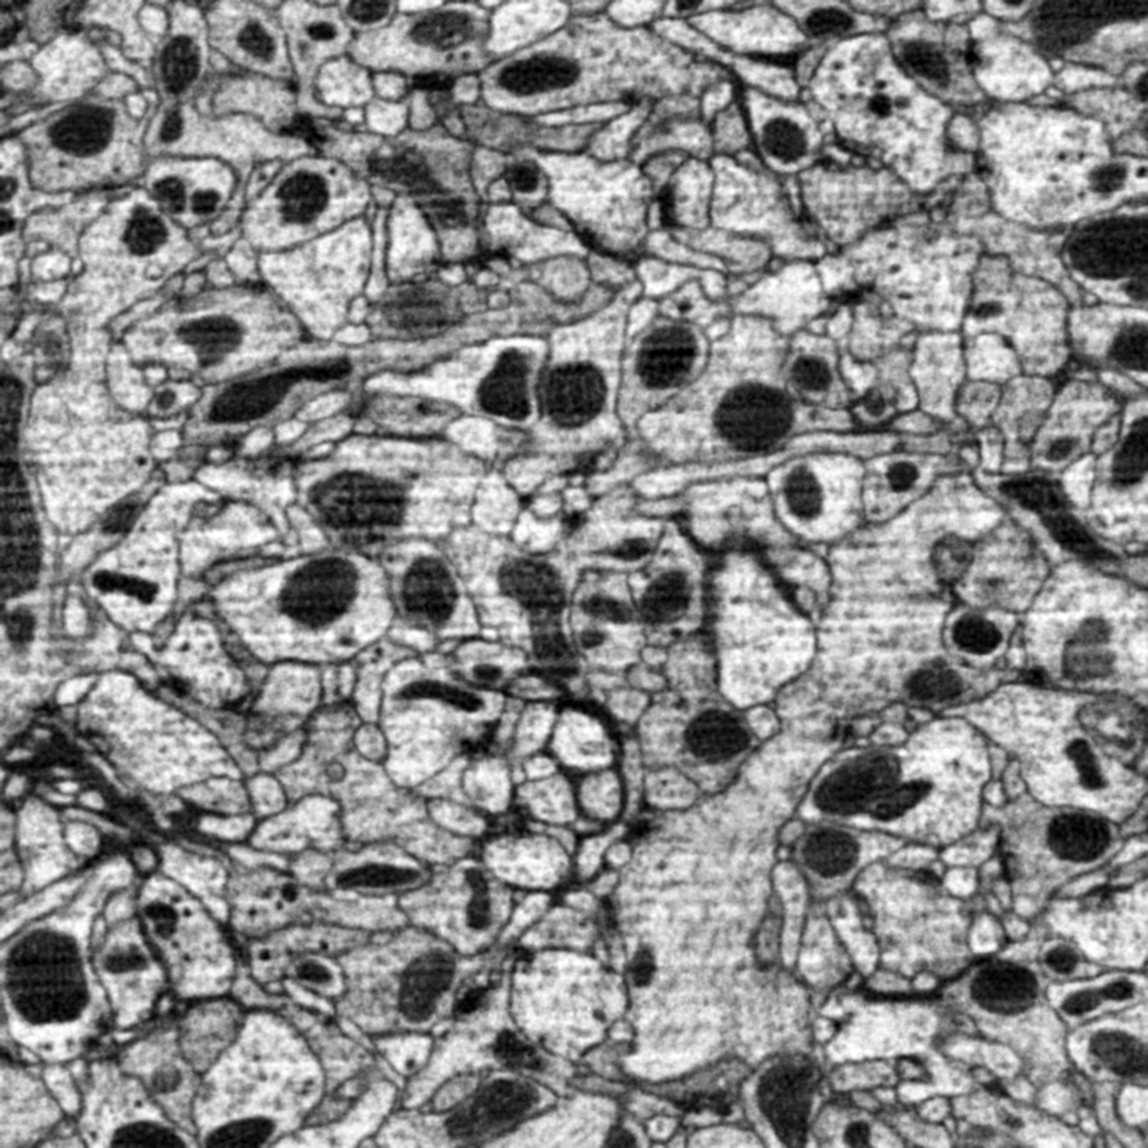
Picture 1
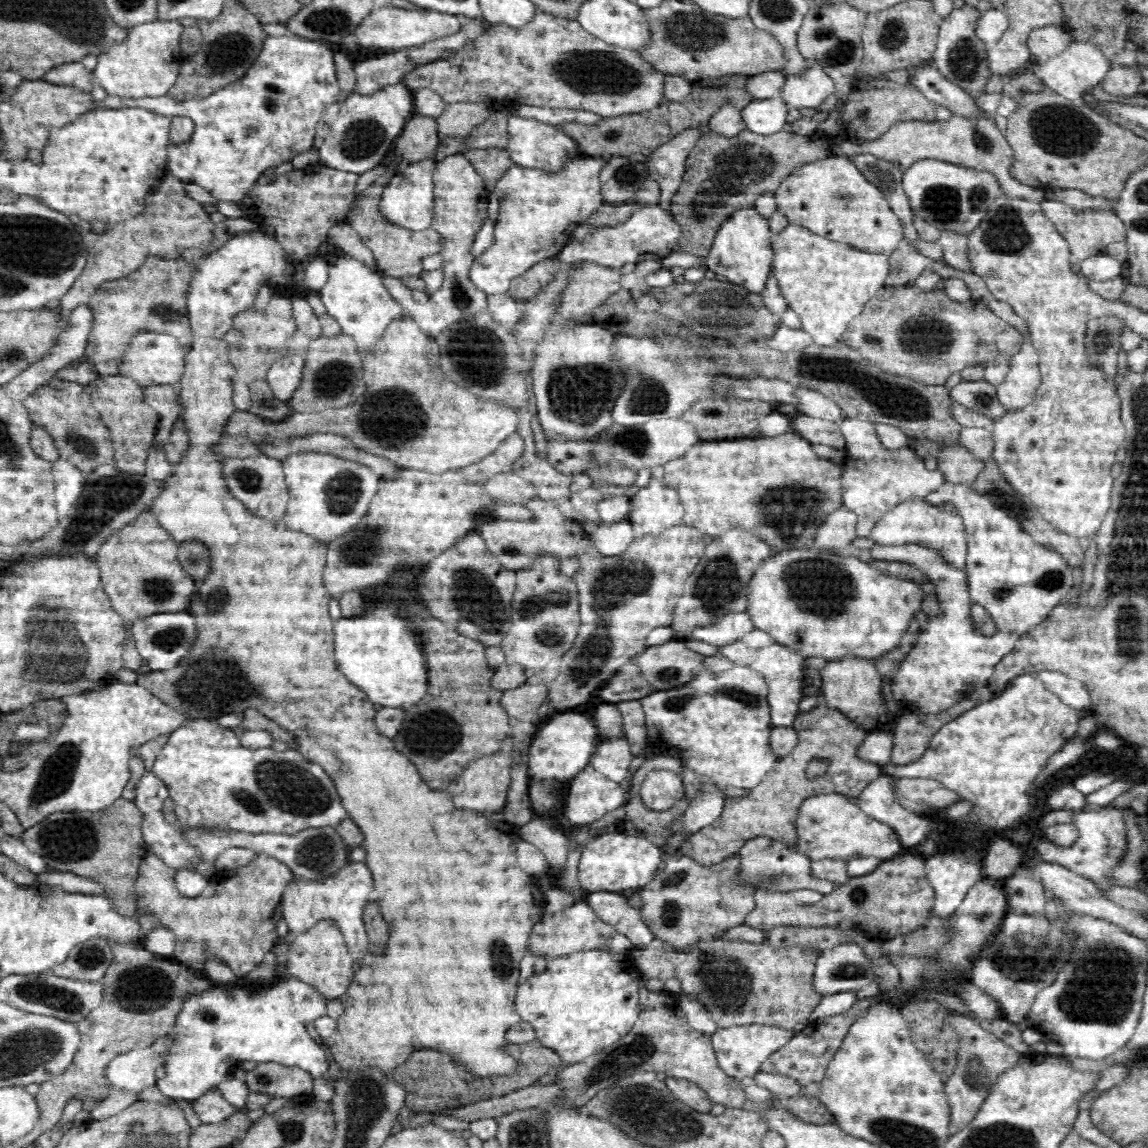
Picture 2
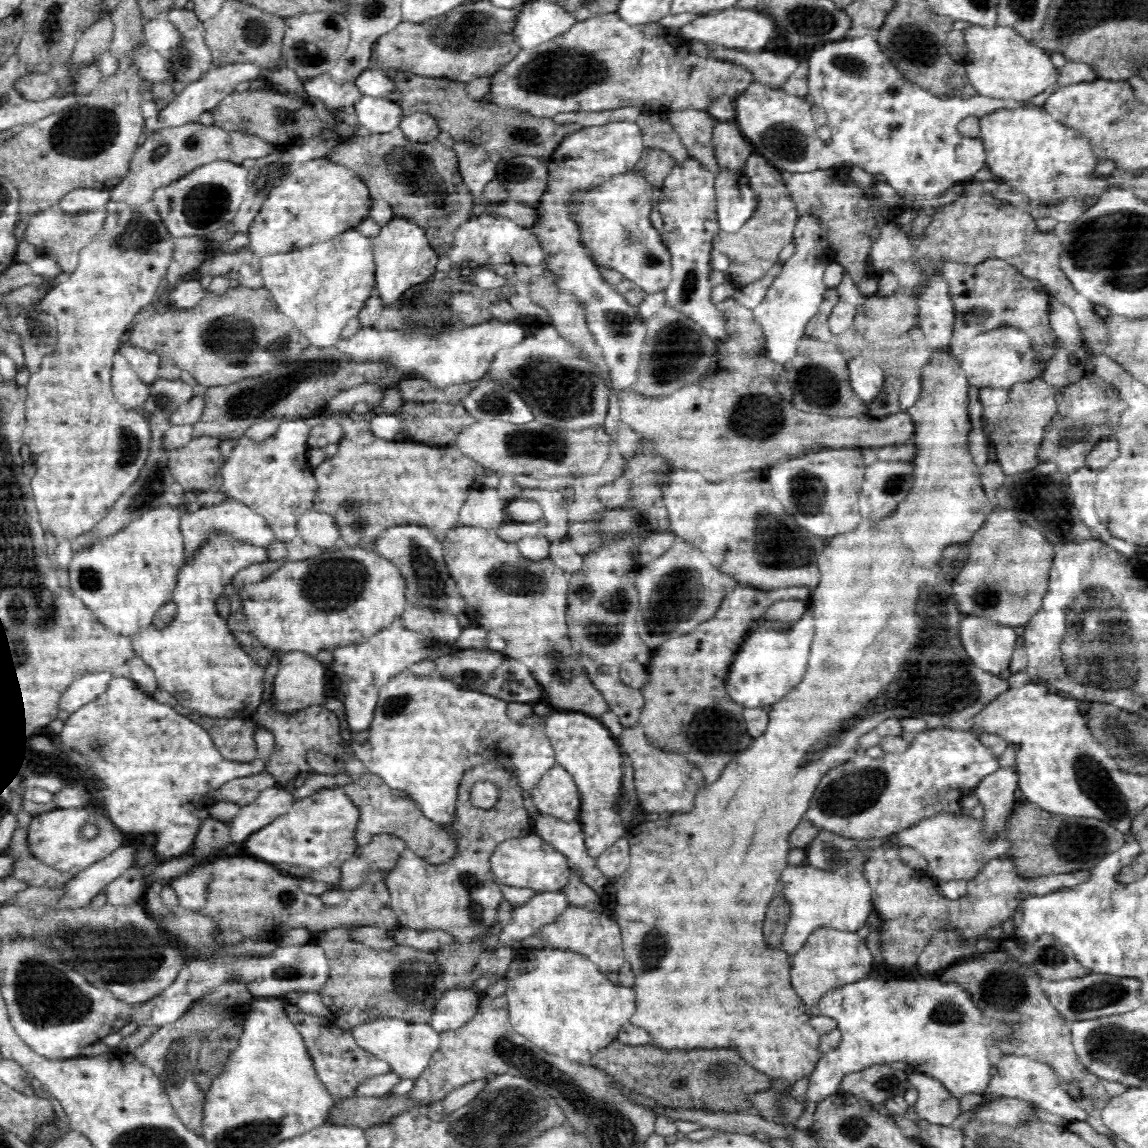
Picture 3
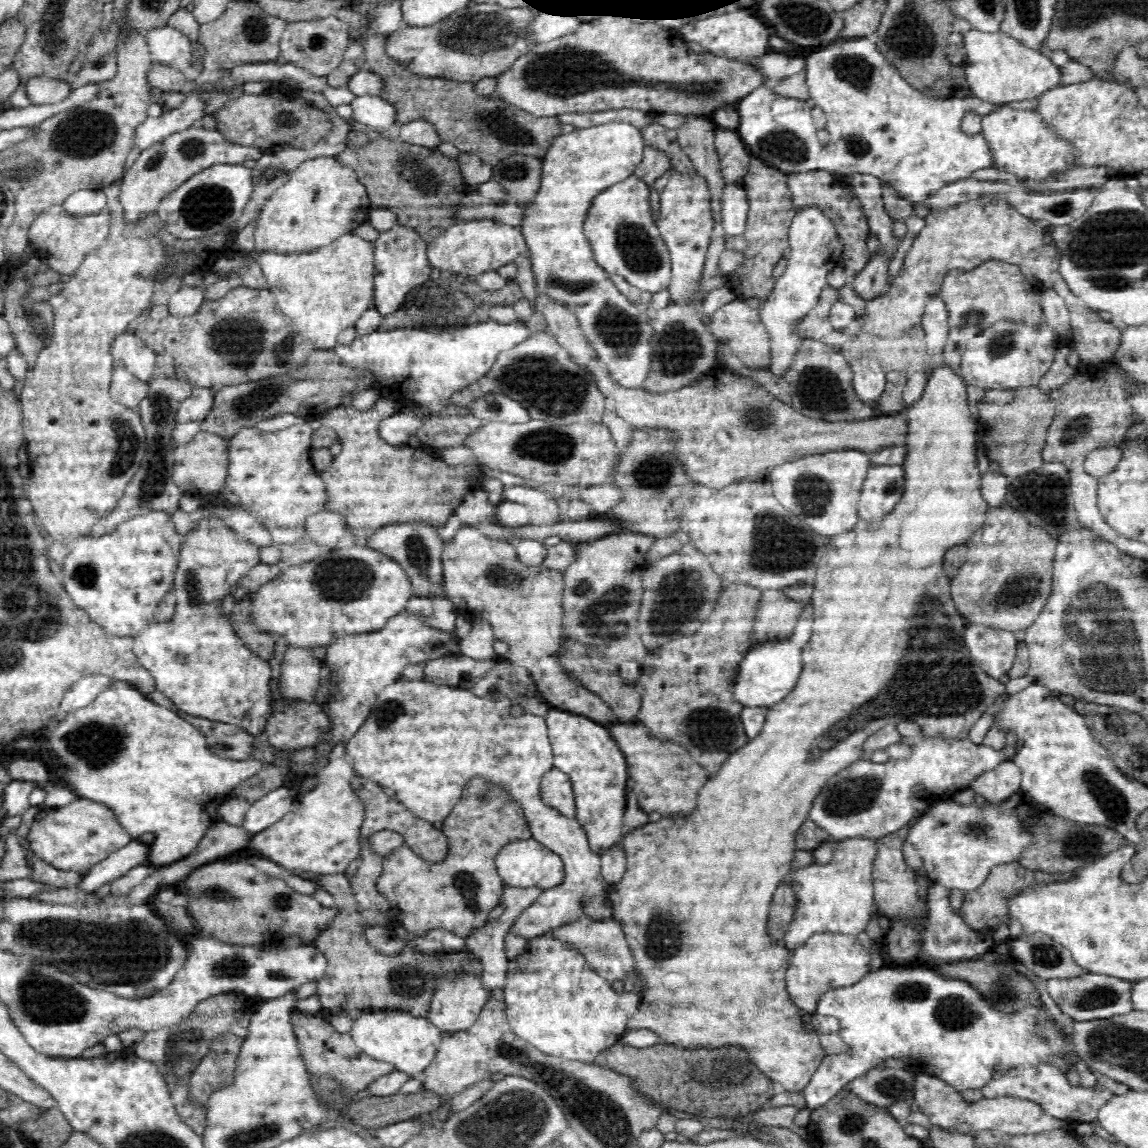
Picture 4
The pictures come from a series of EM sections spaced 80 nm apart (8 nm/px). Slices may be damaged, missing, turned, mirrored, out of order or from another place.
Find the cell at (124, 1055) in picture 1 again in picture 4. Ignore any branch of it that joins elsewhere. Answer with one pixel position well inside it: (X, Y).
(177, 1050)

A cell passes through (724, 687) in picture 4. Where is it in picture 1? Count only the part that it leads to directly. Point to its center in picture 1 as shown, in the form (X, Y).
(690, 727)

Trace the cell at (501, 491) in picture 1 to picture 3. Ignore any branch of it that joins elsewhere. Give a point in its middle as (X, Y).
(485, 509)

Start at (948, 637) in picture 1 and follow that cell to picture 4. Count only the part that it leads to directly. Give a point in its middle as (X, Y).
(994, 649)

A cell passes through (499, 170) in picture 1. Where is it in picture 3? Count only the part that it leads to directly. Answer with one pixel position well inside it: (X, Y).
(478, 170)

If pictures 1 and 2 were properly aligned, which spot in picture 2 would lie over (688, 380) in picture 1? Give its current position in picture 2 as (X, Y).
(459, 380)

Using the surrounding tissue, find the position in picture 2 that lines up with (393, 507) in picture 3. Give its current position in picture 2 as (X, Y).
(754, 507)

